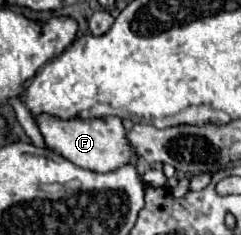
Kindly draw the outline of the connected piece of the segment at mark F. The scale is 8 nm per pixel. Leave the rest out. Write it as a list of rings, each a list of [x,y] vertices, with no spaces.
[[[39,116],[37,126],[51,150],[93,172],[113,172],[125,164],[131,164],[137,154],[127,138],[123,122],[115,116],[105,120],[53,120],[51,116]]]

